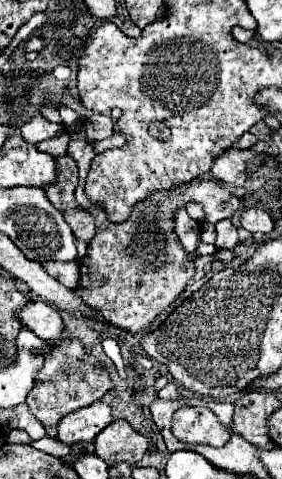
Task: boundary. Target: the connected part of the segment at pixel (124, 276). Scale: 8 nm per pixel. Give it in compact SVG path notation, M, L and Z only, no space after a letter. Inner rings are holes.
M72 139L68 143L68 155L78 163L80 169L80 185L76 187L74 199L78 207L90 211L96 219L96 235L88 243L86 255L80 259L80 281L76 287L76 295L90 309L96 311L100 321L114 325L118 329L126 329L130 333L146 331L152 321L176 301L176 297L184 291L188 279L194 275L194 259L188 255L174 235L174 211L178 207L186 207L188 201L196 201L202 205L205 221L216 224L223 219L231 219L240 209L240 199L226 189L222 183L214 179L192 179L190 183L176 187L170 193L154 193L148 199L140 201L126 223L114 225L106 219L100 207L90 205L84 193L84 181L90 171L90 163L94 159L94 149L84 139Z

